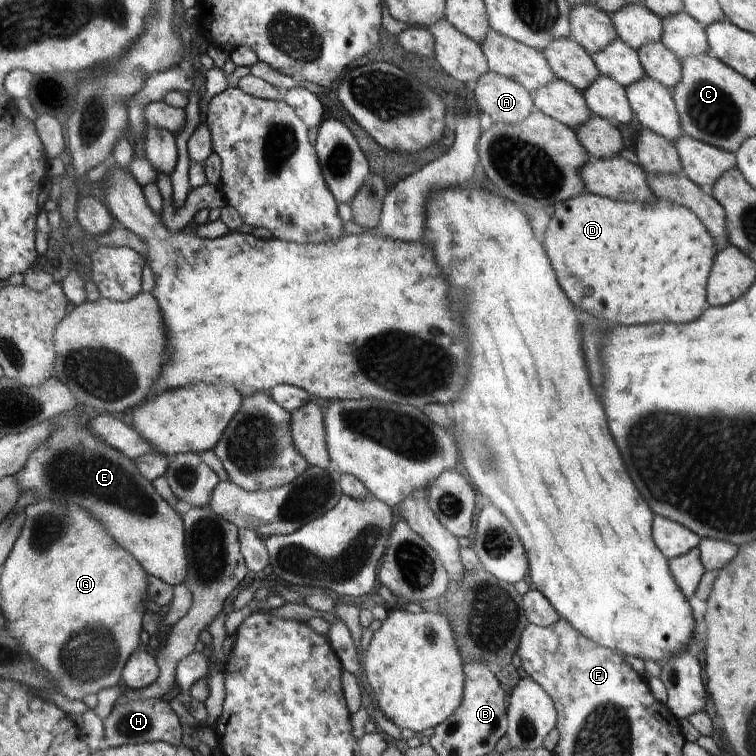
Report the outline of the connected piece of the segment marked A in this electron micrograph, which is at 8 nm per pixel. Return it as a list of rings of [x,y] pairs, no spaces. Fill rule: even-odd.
[[[492,70],[477,80],[473,93],[479,111],[496,123],[522,123],[534,110],[534,97],[523,85]]]

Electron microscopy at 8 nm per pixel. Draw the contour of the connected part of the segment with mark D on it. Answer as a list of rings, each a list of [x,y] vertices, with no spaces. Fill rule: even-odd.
[[[585,190],[582,194],[574,198],[556,203],[555,212],[551,216],[548,227],[545,232],[544,248],[547,249],[547,255],[551,259],[552,268],[559,275],[559,283],[562,285],[564,292],[571,299],[572,304],[576,308],[588,316],[596,317],[605,324],[652,324],[652,322],[688,322],[688,320],[696,320],[704,308],[706,308],[706,278],[712,266],[712,260],[716,256],[716,246],[710,230],[696,218],[696,214],[684,205],[673,204],[668,200],[653,199],[648,202],[628,202],[620,200],[612,200],[608,197],[596,195]],[[610,310],[616,314],[616,318],[620,320],[606,320],[606,316],[610,316]]]

